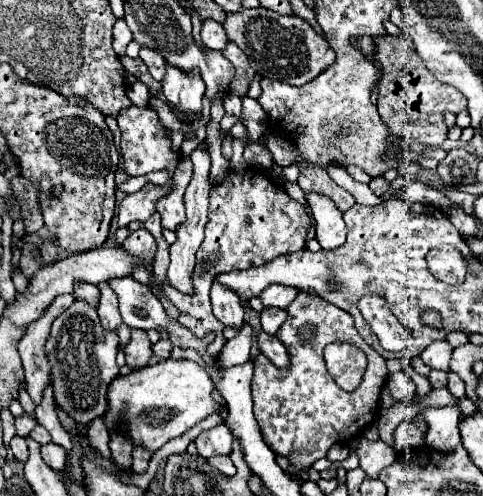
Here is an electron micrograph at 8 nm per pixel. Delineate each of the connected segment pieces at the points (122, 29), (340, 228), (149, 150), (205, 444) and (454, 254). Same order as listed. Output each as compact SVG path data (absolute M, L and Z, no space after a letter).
M122 18L116 20L116 24L114 24L114 52L118 56L124 56L126 46L130 44L130 40L132 40L132 34L130 34L126 22Z
M306 194L310 214L314 218L316 240L324 250L340 248L346 242L346 224L336 204L322 194Z
M132 104L124 110L120 110L118 128L122 132L122 154L124 154L126 174L144 176L148 172L156 172L156 170L164 170L164 168L168 168L170 174L174 172L180 156L176 152L172 152L170 138L166 138L166 128L160 124L158 114L150 106L138 108Z
M218 424L206 432L202 432L196 440L194 440L198 454L202 458L210 458L210 456L218 456L218 454L230 454L232 452L232 434L228 430L226 424Z
M440 246L436 250L430 250L428 256L428 268L430 272L446 282L446 284L462 284L466 276L466 262L464 256L452 248L452 246Z

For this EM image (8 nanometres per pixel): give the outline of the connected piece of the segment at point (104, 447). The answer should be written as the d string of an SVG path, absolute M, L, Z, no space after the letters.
M104 416L96 418L96 422L92 422L86 430L88 430L88 438L90 438L90 444L92 448L102 456L102 458L110 458L110 448L108 448L108 442L110 442L110 436L108 436L108 428L104 428Z

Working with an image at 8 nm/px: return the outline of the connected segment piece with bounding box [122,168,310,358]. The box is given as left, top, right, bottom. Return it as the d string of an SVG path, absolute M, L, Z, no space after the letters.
M248 168L246 172L248 174L242 174L242 176L228 174L222 184L212 188L212 194L210 194L212 216L208 218L206 236L196 254L196 268L192 272L194 294L184 294L180 290L174 290L168 282L162 282L162 286L154 284L156 240L146 228L138 228L122 242L122 248L130 256L144 260L146 270L150 272L150 280L152 280L150 288L158 286L162 294L180 310L178 322L184 328L188 328L198 338L204 338L208 332L216 332L216 338L206 346L212 358L218 358L222 346L226 344L226 338L222 334L224 324L216 320L216 316L212 314L212 304L208 302L214 276L218 276L220 272L262 266L282 254L302 250L306 246L306 228L310 226L306 210L296 200L292 200L282 188L272 184L272 180L260 168Z

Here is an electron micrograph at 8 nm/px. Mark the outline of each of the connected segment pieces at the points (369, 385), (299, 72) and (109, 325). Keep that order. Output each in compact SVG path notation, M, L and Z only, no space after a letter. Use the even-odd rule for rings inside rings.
M298 292L296 302L288 306L288 318L276 332L276 338L288 348L288 372L276 368L262 353L254 359L254 414L262 428L266 444L282 456L288 456L296 468L310 468L318 458L324 458L336 442L346 442L354 432L362 434L374 420L380 388L386 378L386 360L370 348L358 334L348 312L324 302L320 296ZM332 342L348 342L360 348L368 358L366 374L354 392L344 392L326 370L324 348Z
M244 8L240 12L226 14L224 30L232 42L236 42L250 60L250 66L264 78L280 80L290 86L302 86L316 78L320 70L334 62L334 50L326 40L300 16L276 14L268 8Z
M106 282L98 284L98 288L100 288L100 292L102 292L100 308L98 308L98 316L100 316L102 328L104 328L104 330L112 330L112 332L116 332L116 330L122 326L122 318L120 318L120 312L118 312L116 294L114 294L112 290L108 290Z

